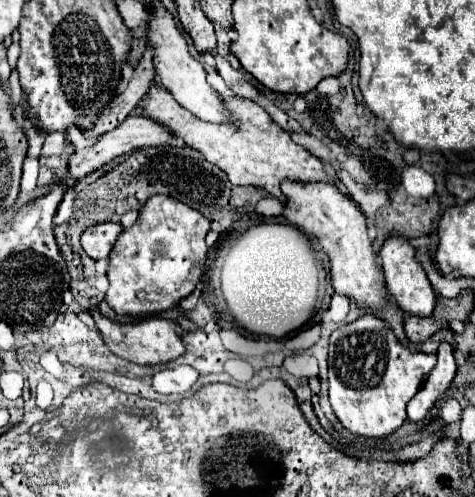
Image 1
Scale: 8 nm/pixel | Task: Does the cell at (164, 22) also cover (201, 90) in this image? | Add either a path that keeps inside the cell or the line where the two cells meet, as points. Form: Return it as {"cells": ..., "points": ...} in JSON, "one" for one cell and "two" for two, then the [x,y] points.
{"cells":"one","points":[[196,89]]}

